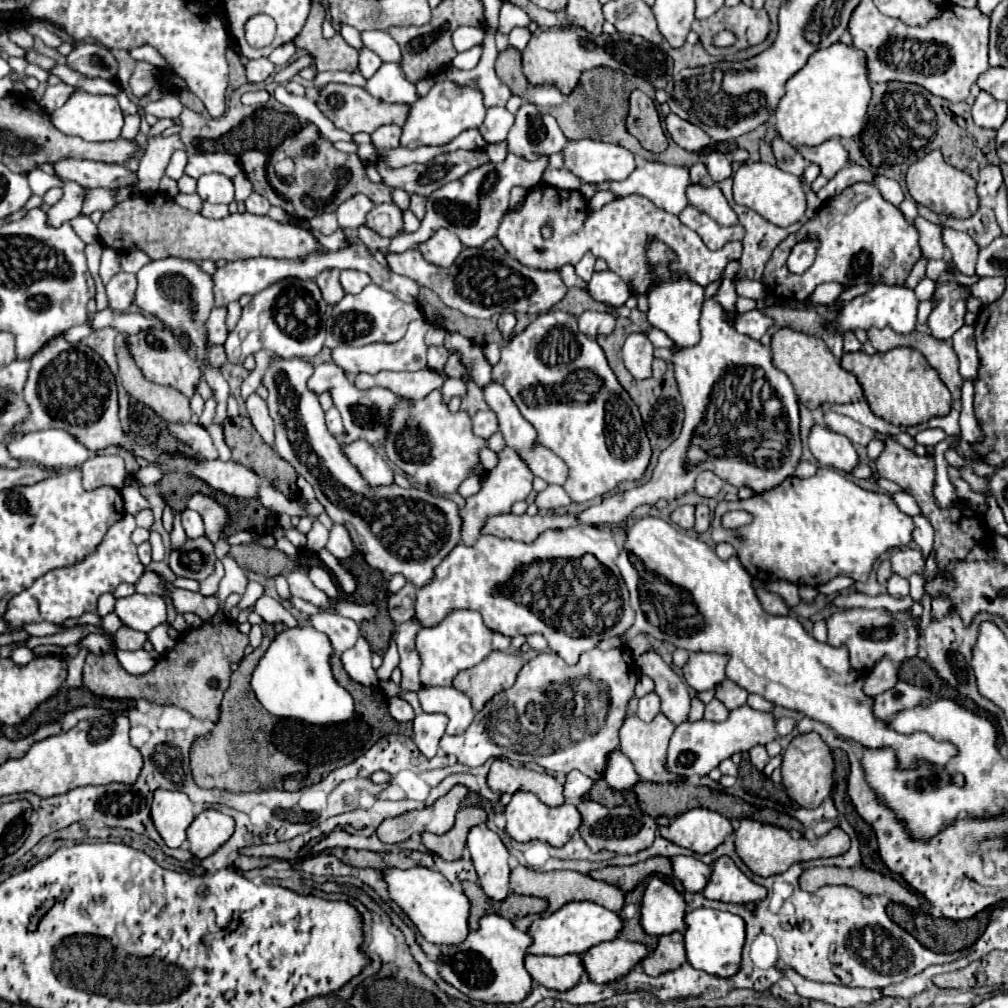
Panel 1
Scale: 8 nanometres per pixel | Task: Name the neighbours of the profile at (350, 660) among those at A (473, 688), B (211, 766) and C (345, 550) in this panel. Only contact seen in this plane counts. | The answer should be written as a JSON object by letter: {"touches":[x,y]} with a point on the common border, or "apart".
{"A":"apart","B":{"touches":[351,678]},"C":"apart"}

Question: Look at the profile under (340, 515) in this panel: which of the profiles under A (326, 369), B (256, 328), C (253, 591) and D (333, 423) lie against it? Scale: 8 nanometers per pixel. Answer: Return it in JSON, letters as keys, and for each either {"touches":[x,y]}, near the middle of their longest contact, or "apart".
{"A":{"touches":[307,382]},"B":{"touches":[293,357]},"C":"apart","D":{"touches":[327,429]}}

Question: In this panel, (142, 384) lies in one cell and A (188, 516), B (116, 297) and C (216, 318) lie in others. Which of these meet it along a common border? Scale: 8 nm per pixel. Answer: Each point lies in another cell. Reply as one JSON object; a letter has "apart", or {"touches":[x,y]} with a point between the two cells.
{"A":"apart","B":"apart","C":"apart"}

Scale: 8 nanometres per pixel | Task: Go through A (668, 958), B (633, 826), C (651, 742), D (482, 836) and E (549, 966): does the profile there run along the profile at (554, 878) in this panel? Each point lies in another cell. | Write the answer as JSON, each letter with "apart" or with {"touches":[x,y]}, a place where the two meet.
{"A":"apart","B":"apart","C":"apart","D":{"touches":[509,881]},"E":"apart"}

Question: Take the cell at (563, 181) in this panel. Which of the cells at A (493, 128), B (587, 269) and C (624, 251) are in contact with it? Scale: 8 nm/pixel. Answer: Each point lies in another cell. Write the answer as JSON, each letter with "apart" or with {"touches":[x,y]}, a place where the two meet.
{"A":"apart","B":"apart","C":{"touches":[558,187]}}

